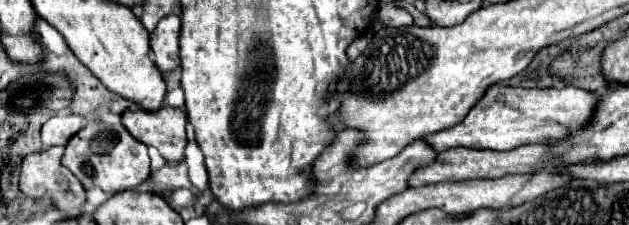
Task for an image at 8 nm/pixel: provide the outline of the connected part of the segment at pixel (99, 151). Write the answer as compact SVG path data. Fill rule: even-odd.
M87 122L65 146L63 166L69 168L85 188L99 186L103 192L131 190L145 182L151 174L147 146L135 140L123 124Z

